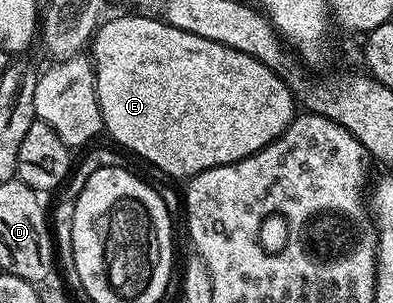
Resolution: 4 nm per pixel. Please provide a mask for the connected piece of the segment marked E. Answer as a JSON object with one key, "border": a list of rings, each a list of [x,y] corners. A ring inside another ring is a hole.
{"border":[[[141,16],[145,17],[117,17],[114,19],[114,21],[109,22],[106,20],[104,24],[102,24],[100,28],[97,29],[95,36],[91,41],[91,50],[93,49],[93,53],[91,52],[91,59],[94,69],[97,70],[97,98],[99,99],[99,107],[101,108],[101,124],[106,134],[109,132],[110,135],[113,136],[114,139],[122,145],[123,148],[130,149],[130,151],[133,152],[135,156],[142,157],[142,159],[145,161],[150,161],[150,163],[153,164],[155,168],[162,169],[162,171],[165,172],[167,176],[182,177],[182,179],[193,177],[195,174],[207,171],[216,165],[230,165],[236,161],[241,161],[244,159],[244,157],[255,155],[263,147],[267,147],[269,144],[271,144],[271,142],[273,142],[276,137],[281,137],[283,135],[283,131],[293,121],[295,110],[293,110],[293,93],[288,89],[287,86],[285,86],[286,78],[282,76],[282,74],[276,73],[275,70],[273,70],[271,67],[267,67],[259,59],[255,59],[251,55],[243,55],[243,51],[235,51],[223,43],[215,43],[211,39],[203,39],[199,35],[191,35],[187,31],[179,31],[179,27],[171,27],[170,25],[166,25],[164,21],[158,19],[156,16]]]}

